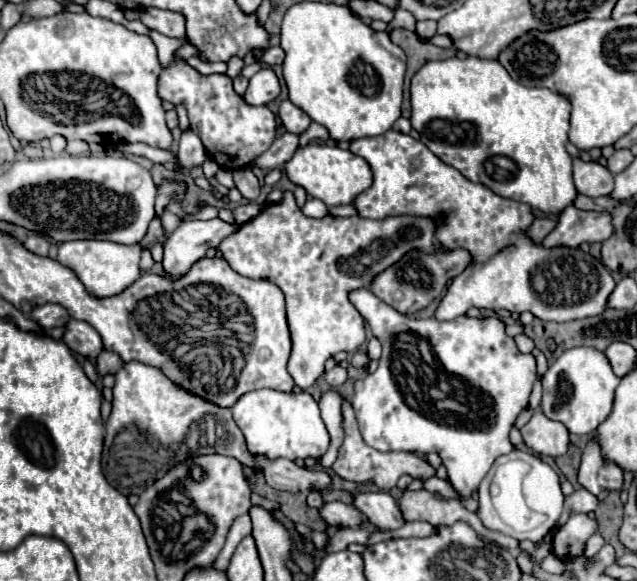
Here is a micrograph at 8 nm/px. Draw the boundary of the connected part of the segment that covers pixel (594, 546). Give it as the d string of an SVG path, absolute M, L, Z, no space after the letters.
M595 533L595 535L591 535L591 539L587 539L583 553L585 553L587 557L591 557L591 555L595 555L603 545L605 545L605 539L601 537L601 533Z

